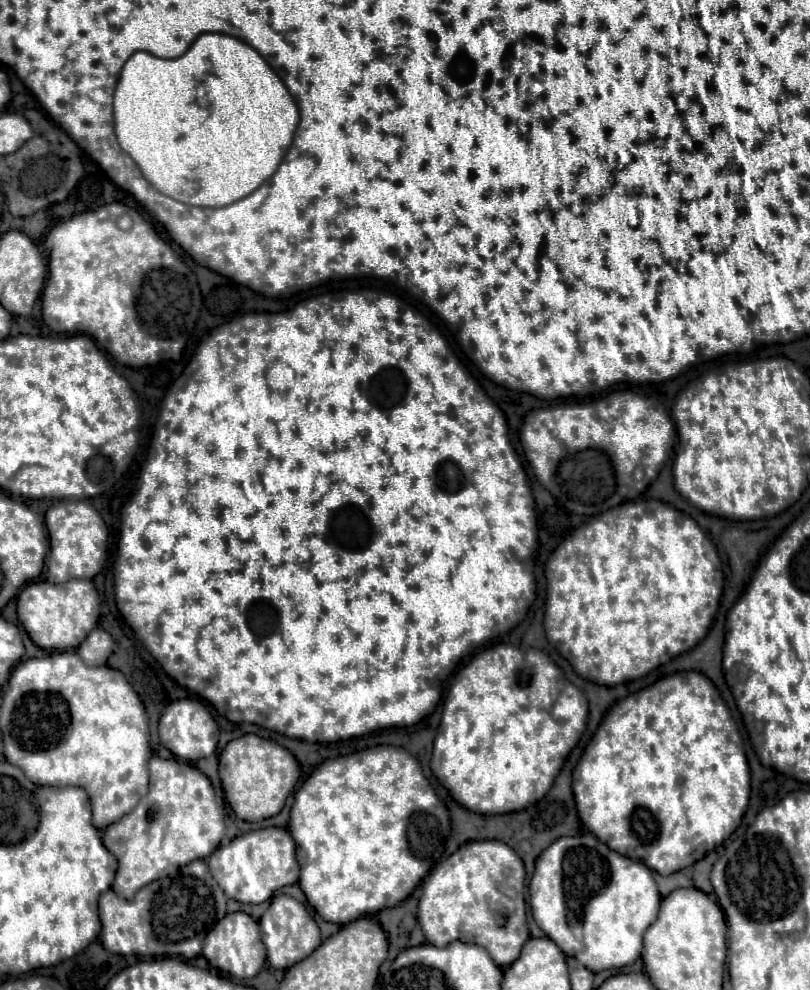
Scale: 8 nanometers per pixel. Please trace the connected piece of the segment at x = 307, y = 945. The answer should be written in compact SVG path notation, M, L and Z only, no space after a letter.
M290 895L272 897L270 907L260 917L260 929L262 929L262 941L264 941L266 951L268 951L268 961L276 969L292 967L294 963L308 957L322 943L320 929L318 929L316 921L306 911L306 907Z

